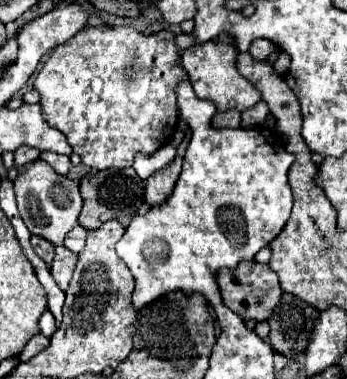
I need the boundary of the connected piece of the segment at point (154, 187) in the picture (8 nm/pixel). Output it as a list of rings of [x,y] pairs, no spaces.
[[[188,131],[185,134],[185,139],[177,146],[177,156],[175,156],[175,160],[171,162],[171,166],[153,172],[153,174],[147,178],[145,198],[147,198],[147,204],[149,204],[149,206],[159,204],[161,200],[167,200],[167,196],[173,192],[175,182],[177,182],[177,178],[179,178],[179,174],[181,174],[182,171],[183,158],[190,141],[190,136],[191,132]]]

